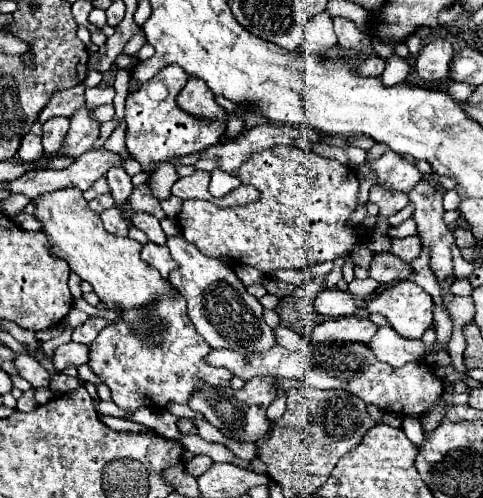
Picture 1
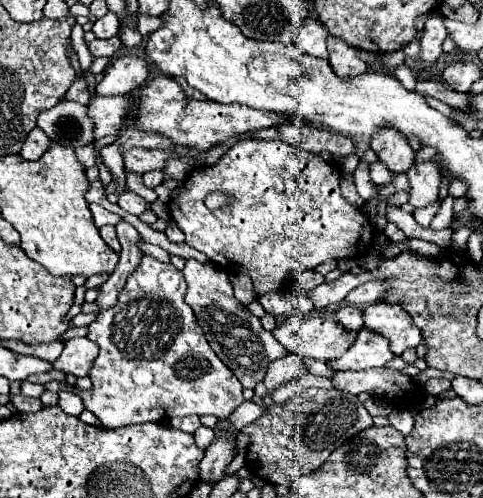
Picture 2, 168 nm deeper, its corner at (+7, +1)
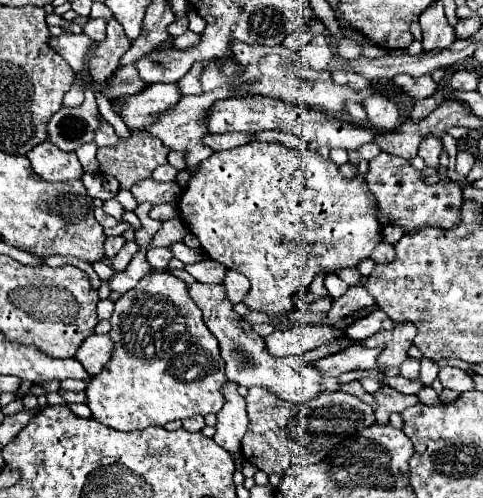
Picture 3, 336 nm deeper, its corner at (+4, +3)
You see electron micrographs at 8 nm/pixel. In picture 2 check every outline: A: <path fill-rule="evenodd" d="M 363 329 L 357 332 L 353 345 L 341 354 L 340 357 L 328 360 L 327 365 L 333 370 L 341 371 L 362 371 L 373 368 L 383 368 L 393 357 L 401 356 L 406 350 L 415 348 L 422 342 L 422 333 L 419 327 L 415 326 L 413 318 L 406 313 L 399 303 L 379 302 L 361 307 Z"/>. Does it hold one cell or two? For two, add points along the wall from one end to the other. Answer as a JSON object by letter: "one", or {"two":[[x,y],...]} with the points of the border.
{"A":{"two":[[363,326],[381,334],[388,341],[389,348],[396,355]]}}

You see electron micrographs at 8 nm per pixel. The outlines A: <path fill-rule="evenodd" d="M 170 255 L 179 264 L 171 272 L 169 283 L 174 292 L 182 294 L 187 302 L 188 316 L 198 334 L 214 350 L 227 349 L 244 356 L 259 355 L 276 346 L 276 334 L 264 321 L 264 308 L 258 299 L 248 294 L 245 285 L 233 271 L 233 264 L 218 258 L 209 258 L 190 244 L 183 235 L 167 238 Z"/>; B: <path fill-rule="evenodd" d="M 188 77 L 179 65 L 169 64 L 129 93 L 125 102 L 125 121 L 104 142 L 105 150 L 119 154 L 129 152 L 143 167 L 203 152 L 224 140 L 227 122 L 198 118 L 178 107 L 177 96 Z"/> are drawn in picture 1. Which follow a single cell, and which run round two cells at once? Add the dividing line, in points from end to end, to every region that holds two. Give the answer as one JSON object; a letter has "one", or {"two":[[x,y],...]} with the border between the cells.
{"A":"one","B":{"two":[[125,121],[124,140],[128,151]]}}

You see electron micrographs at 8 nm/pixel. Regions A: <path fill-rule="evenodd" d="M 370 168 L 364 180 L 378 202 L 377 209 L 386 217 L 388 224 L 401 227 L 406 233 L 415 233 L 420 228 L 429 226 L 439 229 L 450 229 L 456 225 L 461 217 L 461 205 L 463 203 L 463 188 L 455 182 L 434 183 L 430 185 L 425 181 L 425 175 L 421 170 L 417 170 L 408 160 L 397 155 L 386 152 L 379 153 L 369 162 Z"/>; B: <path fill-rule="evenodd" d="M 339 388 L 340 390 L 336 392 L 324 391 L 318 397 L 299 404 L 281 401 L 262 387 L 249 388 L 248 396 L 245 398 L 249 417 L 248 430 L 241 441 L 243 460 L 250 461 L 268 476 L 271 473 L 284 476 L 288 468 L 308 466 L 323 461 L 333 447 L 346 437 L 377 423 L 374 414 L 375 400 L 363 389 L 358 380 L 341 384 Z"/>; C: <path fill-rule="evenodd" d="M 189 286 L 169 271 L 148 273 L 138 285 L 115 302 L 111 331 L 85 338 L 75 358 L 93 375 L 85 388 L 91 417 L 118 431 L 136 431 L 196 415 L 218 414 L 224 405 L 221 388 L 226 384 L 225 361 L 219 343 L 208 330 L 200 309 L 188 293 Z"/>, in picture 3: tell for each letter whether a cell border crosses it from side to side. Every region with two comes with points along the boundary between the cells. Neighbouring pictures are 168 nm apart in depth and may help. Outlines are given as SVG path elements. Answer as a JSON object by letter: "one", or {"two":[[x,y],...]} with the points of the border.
{"A":"one","B":{"two":[[340,390],[364,400],[373,409]]},"C":{"two":[[106,334],[113,344],[111,356],[103,368],[93,376]]}}

